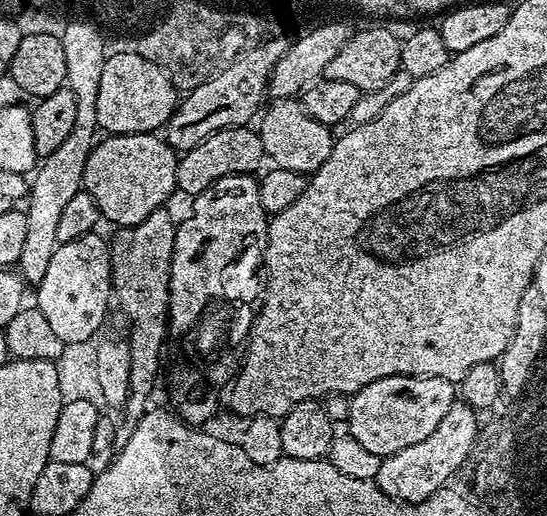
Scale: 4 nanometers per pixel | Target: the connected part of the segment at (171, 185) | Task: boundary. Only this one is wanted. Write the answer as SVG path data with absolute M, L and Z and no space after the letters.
M159 134L108 135L93 146L90 157L86 161L83 190L87 191L90 197L94 197L100 214L105 220L109 219L117 228L132 227L150 217L155 210L163 208L168 203L166 201L171 197L172 191L177 190L177 158L177 152L173 151Z

